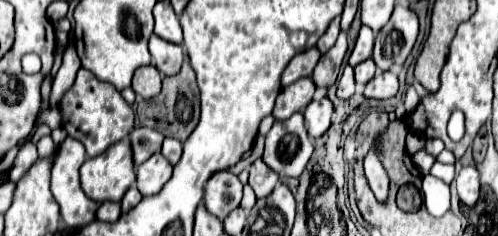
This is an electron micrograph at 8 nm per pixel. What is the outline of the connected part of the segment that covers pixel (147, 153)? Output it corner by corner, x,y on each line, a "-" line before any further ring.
136,128
130,134
132,142
132,156
134,156
134,166
140,166
146,162
152,154
160,152
164,136
152,128

